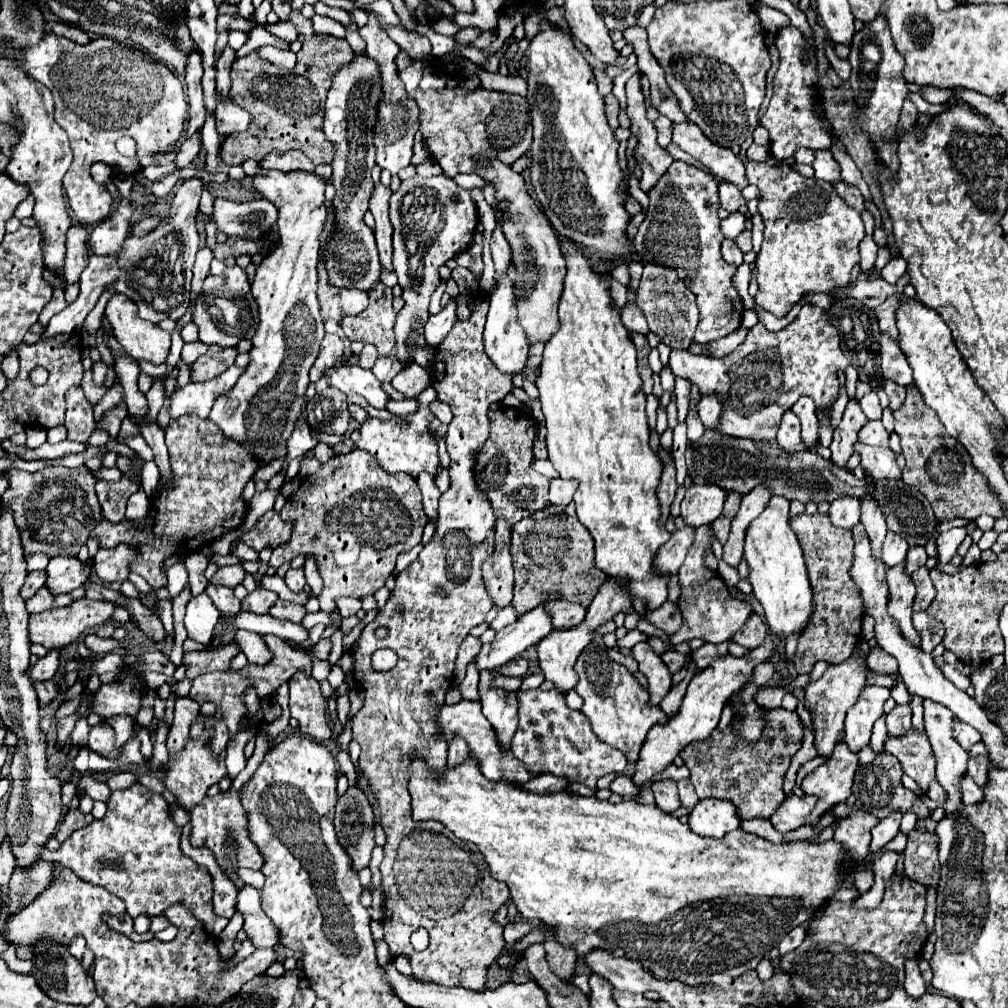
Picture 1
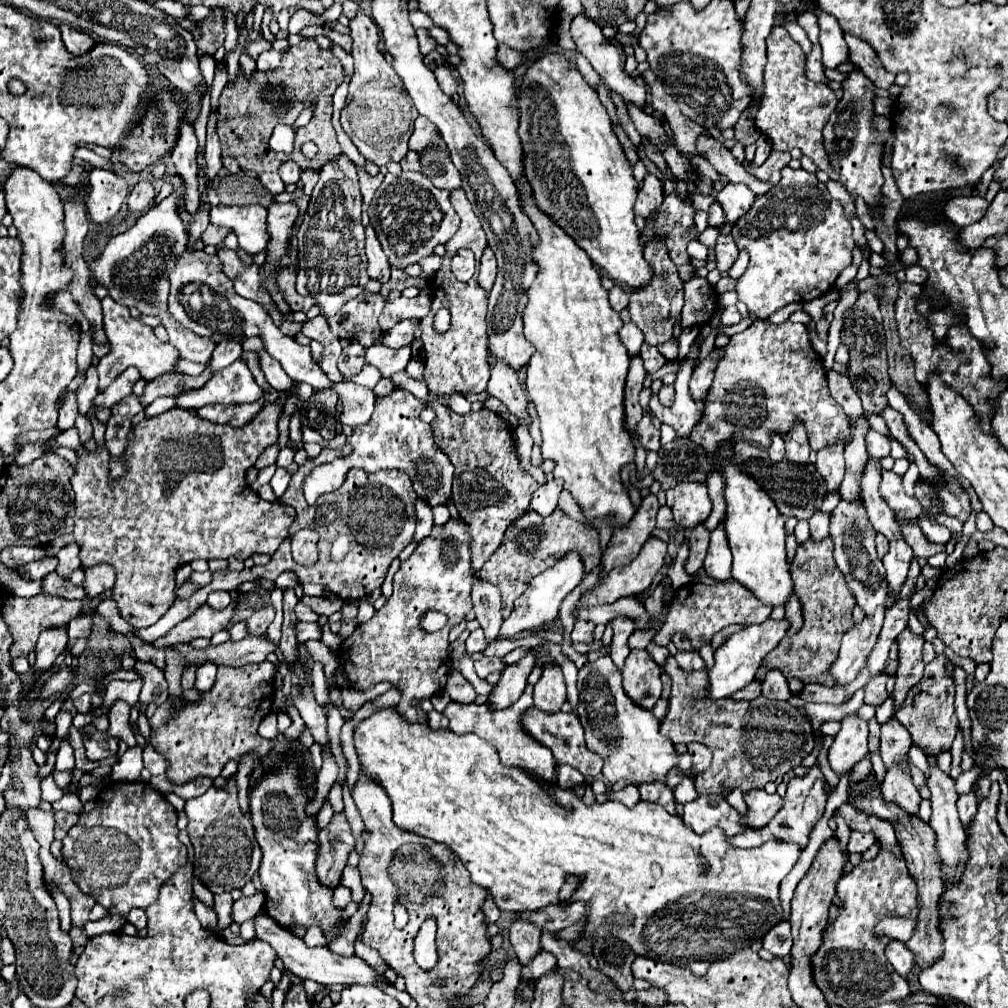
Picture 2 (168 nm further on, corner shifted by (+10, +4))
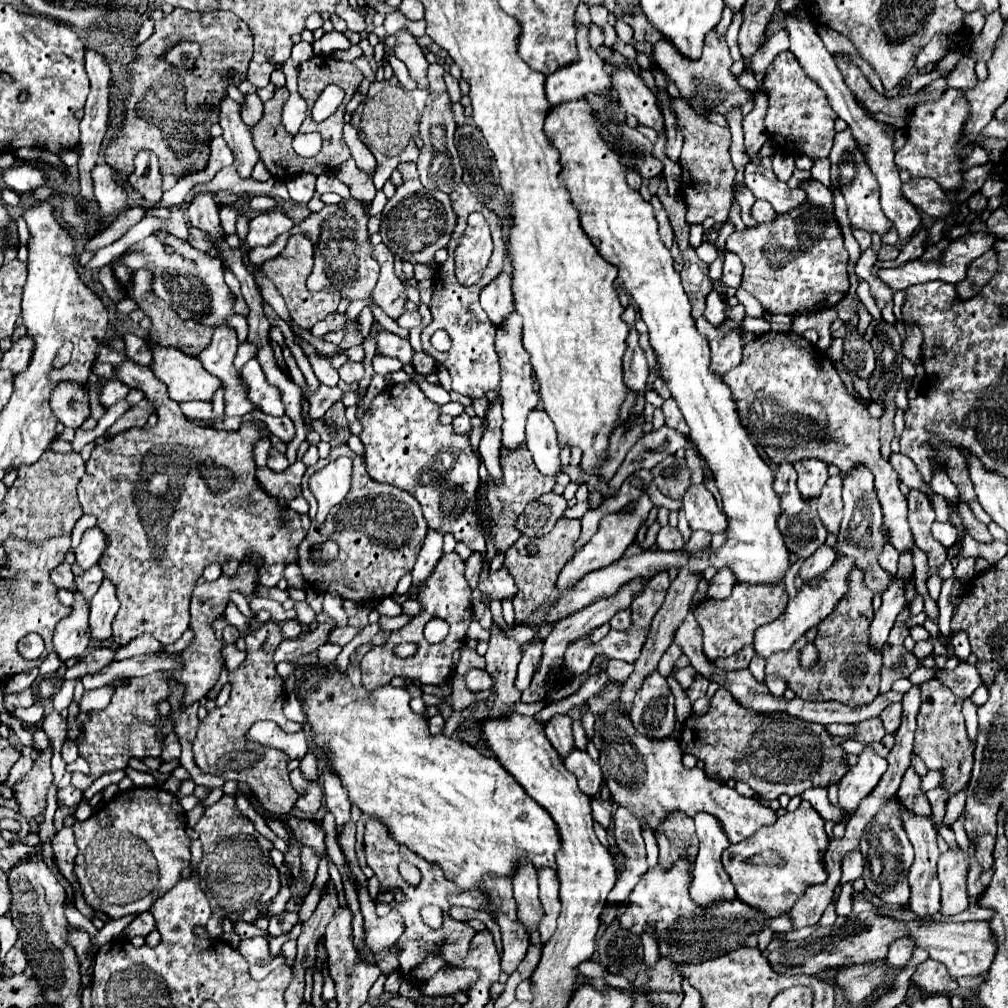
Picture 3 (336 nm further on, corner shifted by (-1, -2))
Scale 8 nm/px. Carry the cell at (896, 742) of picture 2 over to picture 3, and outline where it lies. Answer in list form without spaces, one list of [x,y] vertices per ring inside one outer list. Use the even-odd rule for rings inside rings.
[[[909,768],[905,772],[897,796],[909,812],[913,812],[917,816],[925,816],[925,818],[931,816],[931,804],[929,804],[925,792],[921,792],[921,788],[919,788],[919,776],[915,774],[913,768]]]

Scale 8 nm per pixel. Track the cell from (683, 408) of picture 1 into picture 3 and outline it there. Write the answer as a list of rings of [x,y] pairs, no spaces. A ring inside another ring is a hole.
[[[671,398],[665,400],[665,404],[663,404],[661,410],[663,410],[663,414],[665,414],[665,426],[677,430],[677,432],[683,434],[683,436],[689,436],[689,428],[687,428],[687,424],[685,424],[685,420],[683,420],[679,408],[675,408],[675,400],[671,400]]]

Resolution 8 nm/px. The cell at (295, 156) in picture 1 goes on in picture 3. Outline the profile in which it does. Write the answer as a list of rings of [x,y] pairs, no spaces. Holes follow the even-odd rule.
[[[313,174],[293,176],[291,180],[287,180],[287,190],[295,202],[307,204],[315,194],[315,176]]]

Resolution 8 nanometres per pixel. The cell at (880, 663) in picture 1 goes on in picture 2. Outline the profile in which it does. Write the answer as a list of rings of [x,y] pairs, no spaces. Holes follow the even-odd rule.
[[[878,672],[874,676],[870,676],[868,684],[864,686],[864,702],[866,704],[874,704],[874,706],[880,706],[886,698],[888,698],[888,692],[886,692],[886,674],[884,672]]]

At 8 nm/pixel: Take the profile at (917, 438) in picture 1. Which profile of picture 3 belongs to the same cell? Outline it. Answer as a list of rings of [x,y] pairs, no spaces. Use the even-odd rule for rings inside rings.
[[[959,506],[959,516],[961,516],[961,520],[963,520],[967,532],[969,532],[977,542],[983,542],[983,544],[993,542],[993,538],[991,538],[991,534],[989,534],[987,526],[981,524],[981,522],[973,516],[971,508],[967,508],[967,506]]]

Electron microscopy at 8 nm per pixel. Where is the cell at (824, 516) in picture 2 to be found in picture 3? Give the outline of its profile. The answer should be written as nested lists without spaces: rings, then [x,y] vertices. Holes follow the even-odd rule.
[[[827,546],[819,548],[819,552],[815,552],[815,556],[811,556],[811,560],[805,560],[805,562],[801,564],[801,568],[799,568],[799,578],[801,578],[803,582],[809,582],[811,578],[823,574],[823,572],[833,564],[835,556],[837,556],[837,554],[835,554],[831,548],[827,548]]]

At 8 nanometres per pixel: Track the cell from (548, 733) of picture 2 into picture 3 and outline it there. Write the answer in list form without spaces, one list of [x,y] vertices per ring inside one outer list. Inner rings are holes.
[[[577,748],[571,750],[571,754],[565,758],[567,770],[573,772],[579,780],[579,788],[587,794],[587,796],[597,796],[601,790],[601,768],[597,762],[593,762],[589,758],[587,752],[581,752]]]

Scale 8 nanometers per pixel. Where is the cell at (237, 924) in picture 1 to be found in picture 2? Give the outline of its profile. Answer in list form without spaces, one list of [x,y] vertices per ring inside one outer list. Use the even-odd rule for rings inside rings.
[[[256,892],[252,896],[242,896],[232,906],[232,922],[244,922],[248,918],[254,918],[256,912],[264,906],[264,894]]]

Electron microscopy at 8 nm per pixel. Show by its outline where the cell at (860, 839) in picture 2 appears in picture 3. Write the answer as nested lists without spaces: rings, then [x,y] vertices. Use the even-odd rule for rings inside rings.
[[[857,850],[847,852],[847,856],[843,856],[843,860],[841,860],[839,884],[855,882],[857,878],[861,878],[861,874],[863,874],[863,856]]]

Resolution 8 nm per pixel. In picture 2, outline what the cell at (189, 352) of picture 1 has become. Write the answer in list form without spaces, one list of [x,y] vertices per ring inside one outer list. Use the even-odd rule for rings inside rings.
[[[170,194],[168,198],[152,206],[146,214],[142,214],[132,228],[112,236],[104,252],[92,260],[90,272],[92,272],[92,280],[104,286],[114,302],[126,308],[136,308],[140,314],[160,318],[164,328],[168,330],[170,344],[178,350],[182,358],[192,362],[208,362],[214,350],[212,340],[188,332],[174,320],[172,314],[168,314],[170,274],[174,270],[176,258],[182,256],[188,244],[186,226],[178,216],[178,200],[180,198],[176,194]]]

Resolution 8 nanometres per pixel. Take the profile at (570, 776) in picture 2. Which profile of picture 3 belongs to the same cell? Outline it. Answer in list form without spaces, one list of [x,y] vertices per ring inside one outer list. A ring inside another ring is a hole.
[[[593,798],[591,806],[593,806],[593,818],[595,818],[595,822],[599,822],[605,830],[611,830],[611,826],[613,826],[613,812],[615,812],[615,804],[613,804],[611,800]]]

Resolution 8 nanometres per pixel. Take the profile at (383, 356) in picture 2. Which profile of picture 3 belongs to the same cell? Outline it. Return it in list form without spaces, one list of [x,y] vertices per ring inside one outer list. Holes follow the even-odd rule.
[[[415,352],[415,354],[413,354],[413,368],[415,368],[419,374],[427,376],[427,374],[435,374],[435,372],[437,372],[437,362],[435,362],[435,358],[427,356],[425,352]]]

